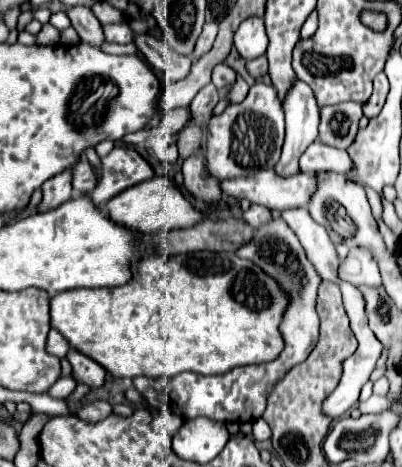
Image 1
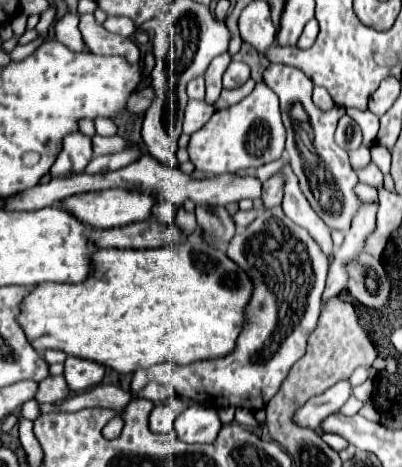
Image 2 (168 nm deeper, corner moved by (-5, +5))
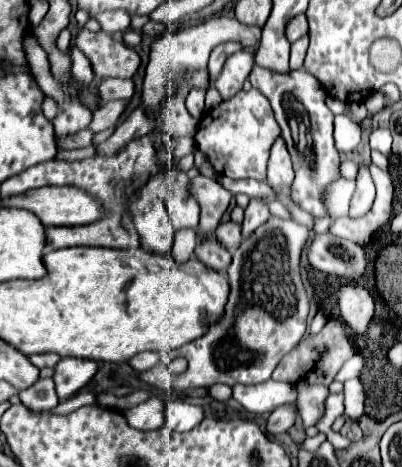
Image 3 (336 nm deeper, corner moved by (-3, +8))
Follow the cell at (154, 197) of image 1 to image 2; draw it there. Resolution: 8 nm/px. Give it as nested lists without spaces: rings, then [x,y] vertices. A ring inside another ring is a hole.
[[[107,189],[107,191],[89,191],[83,195],[67,197],[61,203],[61,209],[71,213],[75,219],[83,221],[87,227],[93,229],[109,229],[109,227],[121,227],[129,225],[133,221],[145,221],[151,217],[153,209],[153,197],[145,193],[135,193],[127,189]]]

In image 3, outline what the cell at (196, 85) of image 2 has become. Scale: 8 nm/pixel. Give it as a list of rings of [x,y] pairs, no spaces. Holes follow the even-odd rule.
[[[193,88],[193,90],[187,94],[185,104],[187,104],[189,114],[191,114],[193,118],[199,120],[199,118],[203,116],[203,112],[205,112],[205,90],[201,90],[201,88]]]

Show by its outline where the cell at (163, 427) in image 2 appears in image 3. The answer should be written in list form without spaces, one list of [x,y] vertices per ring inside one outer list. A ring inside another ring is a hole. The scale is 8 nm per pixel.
[[[151,398],[125,412],[129,424],[137,430],[157,430],[165,424],[165,402]]]

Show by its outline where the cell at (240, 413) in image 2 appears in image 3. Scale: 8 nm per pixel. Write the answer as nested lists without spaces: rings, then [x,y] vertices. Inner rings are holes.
[[[215,384],[215,386],[209,388],[209,396],[215,398],[217,402],[223,402],[223,404],[225,404],[227,400],[231,400],[233,392],[231,392],[231,388],[225,386],[225,384]]]

